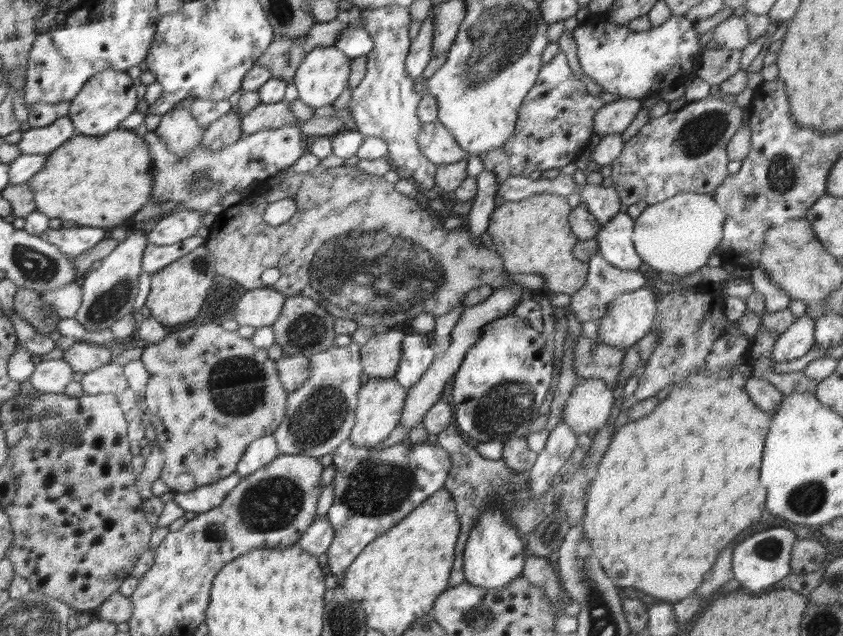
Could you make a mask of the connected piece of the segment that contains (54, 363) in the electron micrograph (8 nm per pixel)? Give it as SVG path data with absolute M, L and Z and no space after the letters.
M64 359L43 360L35 364L34 372L27 381L42 393L64 393L64 388L72 381L72 369L72 365Z

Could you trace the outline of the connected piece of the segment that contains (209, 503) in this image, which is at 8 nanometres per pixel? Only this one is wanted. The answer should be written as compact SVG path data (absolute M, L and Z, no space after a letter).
M237 473L230 474L209 485L202 485L190 492L175 492L174 502L185 511L197 514L216 508L226 498L226 495L238 486L242 477Z

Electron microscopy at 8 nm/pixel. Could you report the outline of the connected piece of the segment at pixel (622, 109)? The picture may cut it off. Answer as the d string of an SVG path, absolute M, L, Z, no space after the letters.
M621 98L604 103L593 116L594 133L600 136L618 134L630 126L631 120L642 108L643 99Z

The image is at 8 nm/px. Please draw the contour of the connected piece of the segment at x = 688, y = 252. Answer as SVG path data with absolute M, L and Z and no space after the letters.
M684 192L672 199L649 205L634 219L632 231L636 252L646 264L658 272L685 276L702 268L716 254L723 239L726 217L712 195Z

